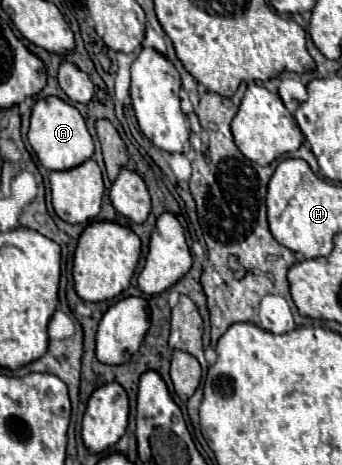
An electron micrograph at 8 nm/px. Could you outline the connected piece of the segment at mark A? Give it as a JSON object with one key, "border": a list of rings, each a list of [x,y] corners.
{"border":[[[47,96],[35,102],[31,112],[31,128],[27,136],[39,162],[47,170],[67,170],[93,156],[93,138],[87,130],[85,118],[75,106],[67,104],[59,96]]]}

